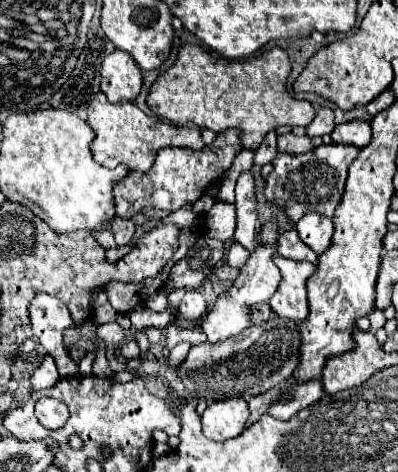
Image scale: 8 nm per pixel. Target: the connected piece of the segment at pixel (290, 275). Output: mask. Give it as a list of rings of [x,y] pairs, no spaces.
[[[275,255],[275,265],[281,269],[283,279],[277,293],[269,299],[269,305],[279,317],[303,321],[309,313],[305,281],[317,267],[303,261],[291,261],[281,255]]]

